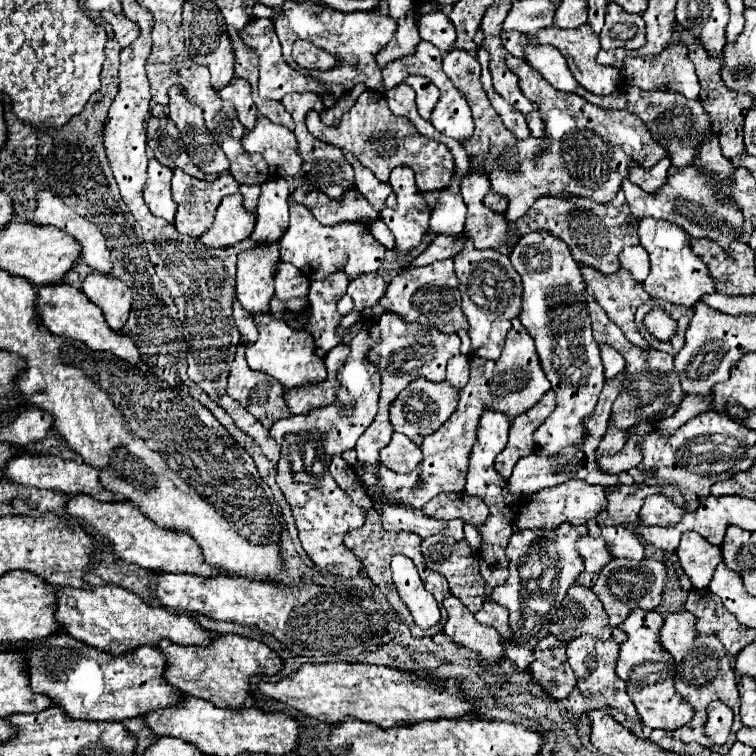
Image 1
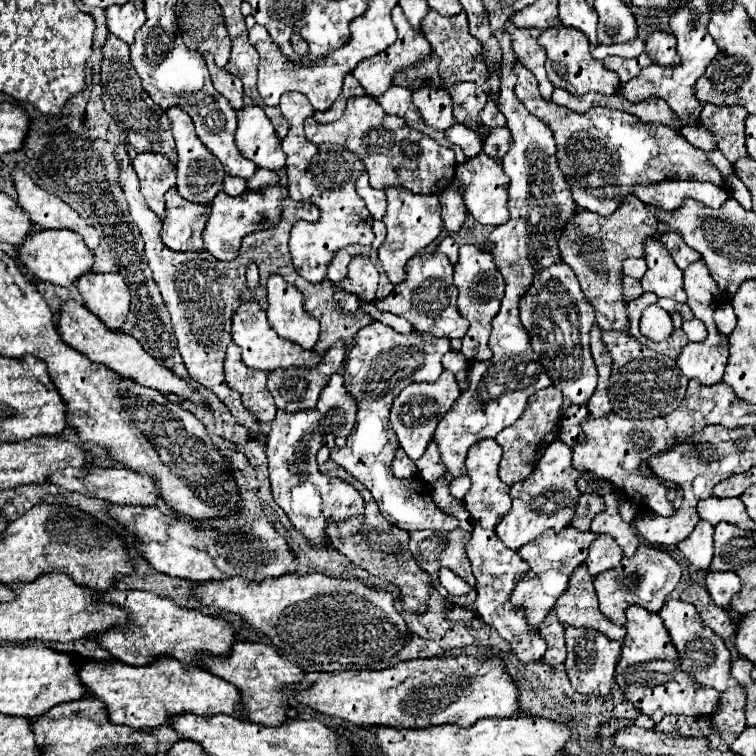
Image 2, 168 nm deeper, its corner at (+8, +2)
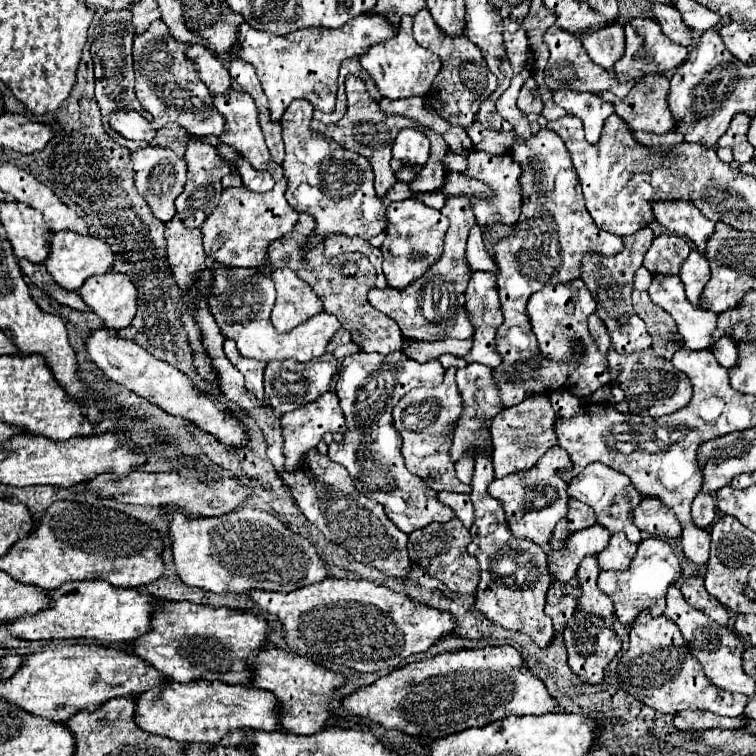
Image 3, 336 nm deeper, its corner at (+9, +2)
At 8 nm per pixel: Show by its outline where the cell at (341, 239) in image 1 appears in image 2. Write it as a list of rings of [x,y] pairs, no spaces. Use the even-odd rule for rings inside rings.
[[[300,92],[282,94],[280,110],[290,124],[290,130],[282,140],[282,150],[286,154],[290,198],[300,200],[300,202],[318,204],[322,212],[318,222],[298,221],[290,230],[290,254],[292,254],[294,268],[302,278],[316,284],[326,278],[328,264],[336,256],[336,250],[342,250],[344,246],[352,246],[352,244],[370,246],[374,240],[372,216],[364,200],[354,190],[354,182],[364,170],[364,166],[346,148],[332,146],[332,144],[316,146],[306,140],[302,122],[306,116],[314,114],[314,108],[304,94]]]

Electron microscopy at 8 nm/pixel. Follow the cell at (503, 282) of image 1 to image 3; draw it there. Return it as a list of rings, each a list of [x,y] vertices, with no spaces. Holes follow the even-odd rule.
[[[473,272],[471,280],[469,280],[469,288],[467,288],[467,312],[469,312],[469,320],[475,326],[475,334],[473,334],[473,348],[469,350],[469,354],[465,356],[465,360],[477,362],[477,364],[485,364],[489,368],[495,368],[501,364],[503,358],[499,358],[497,346],[495,346],[495,338],[497,338],[497,330],[503,324],[503,312],[499,310],[499,296],[497,296],[497,286],[495,286],[495,274],[493,272]]]

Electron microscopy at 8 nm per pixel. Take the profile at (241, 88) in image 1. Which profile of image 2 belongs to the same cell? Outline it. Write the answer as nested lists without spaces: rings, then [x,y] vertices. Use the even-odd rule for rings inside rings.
[[[206,56],[206,64],[208,64],[208,70],[210,70],[210,76],[212,76],[212,84],[214,88],[228,98],[230,106],[234,110],[240,110],[240,106],[244,106],[244,90],[242,90],[242,82],[240,78],[236,78],[234,74],[230,74],[228,70],[224,68],[218,68],[214,62],[212,62],[212,56]]]

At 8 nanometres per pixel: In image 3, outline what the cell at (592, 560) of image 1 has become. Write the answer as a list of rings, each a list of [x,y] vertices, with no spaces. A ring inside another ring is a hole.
[[[617,532],[611,536],[609,546],[597,554],[599,568],[601,570],[627,570],[631,564],[631,558],[635,556],[637,544],[629,542],[623,532]]]

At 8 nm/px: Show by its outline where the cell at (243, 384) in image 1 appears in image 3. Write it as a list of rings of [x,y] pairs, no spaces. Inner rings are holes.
[[[225,340],[223,350],[225,350],[229,362],[243,372],[247,390],[251,390],[259,400],[265,400],[265,398],[263,398],[263,370],[265,370],[265,364],[263,364],[263,362],[249,360],[249,358],[243,358],[243,356],[239,354],[235,342],[231,342],[231,340]]]

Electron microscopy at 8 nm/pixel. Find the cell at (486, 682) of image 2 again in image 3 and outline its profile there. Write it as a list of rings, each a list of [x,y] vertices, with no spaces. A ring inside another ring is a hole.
[[[487,646],[477,650],[443,652],[411,662],[375,684],[357,690],[343,700],[351,714],[371,718],[385,728],[397,728],[419,738],[445,738],[449,734],[481,728],[507,716],[555,712],[555,698],[525,666],[525,658],[513,646]]]

